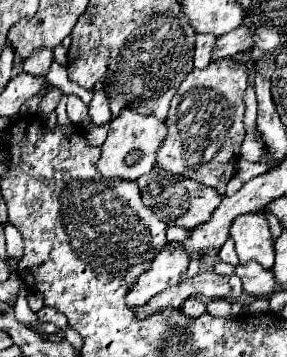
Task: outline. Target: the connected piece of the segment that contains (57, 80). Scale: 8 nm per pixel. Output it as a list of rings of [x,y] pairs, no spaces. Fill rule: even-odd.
[[[56,61],[52,63],[46,79],[48,79],[48,85],[58,87],[62,93],[66,93],[66,95],[70,95],[70,93],[78,95],[87,106],[90,103],[90,99],[92,99],[92,91],[86,91],[86,89],[82,89],[78,83],[72,83],[72,81],[68,79],[66,67],[62,67],[62,65],[56,63]]]

